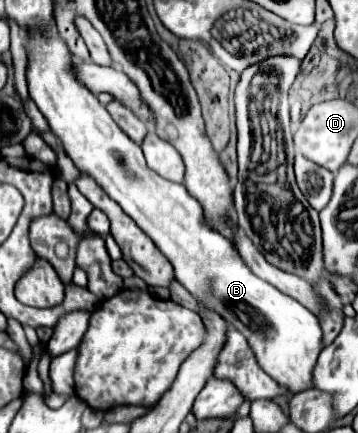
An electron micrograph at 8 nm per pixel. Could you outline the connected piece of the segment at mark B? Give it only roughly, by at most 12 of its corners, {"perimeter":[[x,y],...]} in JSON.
{"perimeter":[[26,37],[30,97],[74,165],[292,395],[324,349],[316,315],[256,277],[182,183]]}

